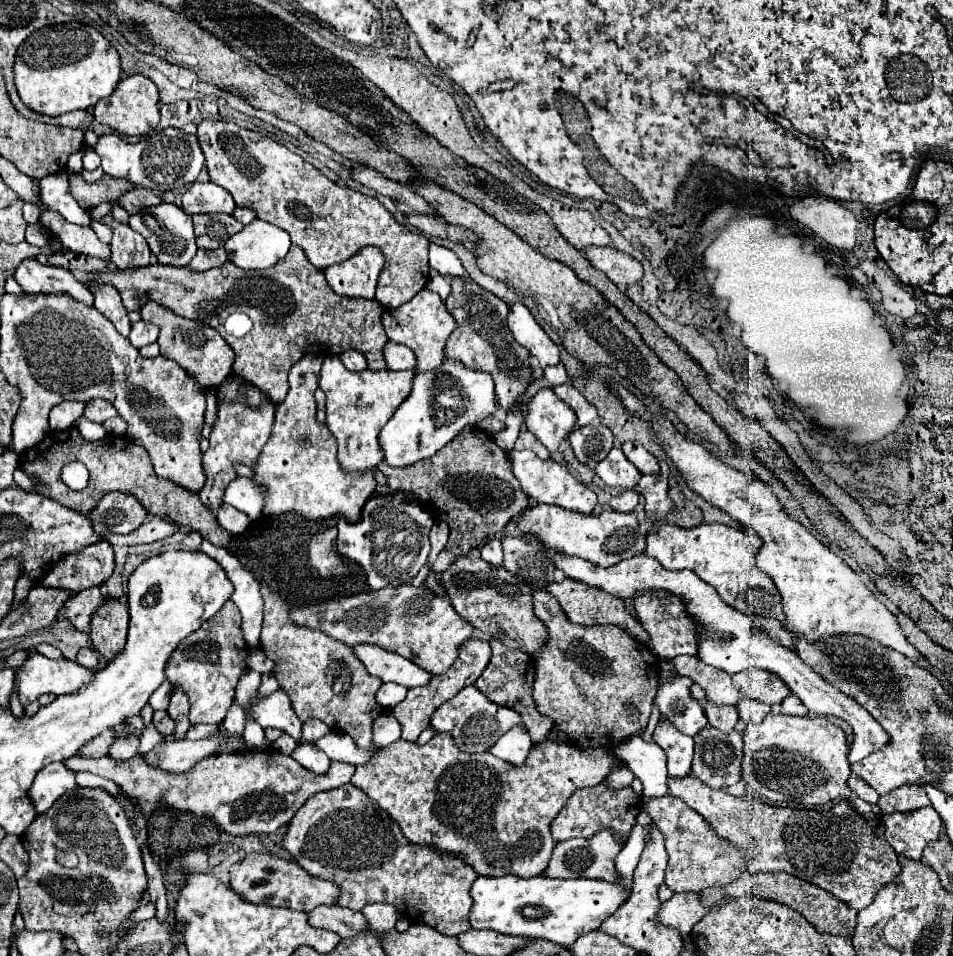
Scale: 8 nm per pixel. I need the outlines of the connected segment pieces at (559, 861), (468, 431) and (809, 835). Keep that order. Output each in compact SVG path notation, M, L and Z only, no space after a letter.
M600 831L600 835L596 833L596 837L590 839L568 839L568 841L560 841L554 847L552 859L548 863L548 867L544 869L546 877L564 877L564 879L574 879L574 877L590 877L590 879L616 879L616 871L614 871L614 857L618 855L618 851L622 849L622 845L614 839L614 835L610 831Z
M466 427L434 457L408 467L388 467L388 463L382 461L378 471L386 475L392 491L412 495L434 519L450 525L450 539L430 565L430 571L436 575L444 571L456 555L466 555L470 549L482 547L488 539L496 537L512 517L528 507L528 495L512 475L508 455L494 443L492 435L474 427Z
M692 775L684 779L668 777L668 795L682 799L700 813L716 835L748 851L748 871L786 871L818 885L856 911L868 907L878 889L900 873L898 855L884 839L882 819L866 821L848 801L820 811L772 807L756 799L734 797L724 789L710 789Z

